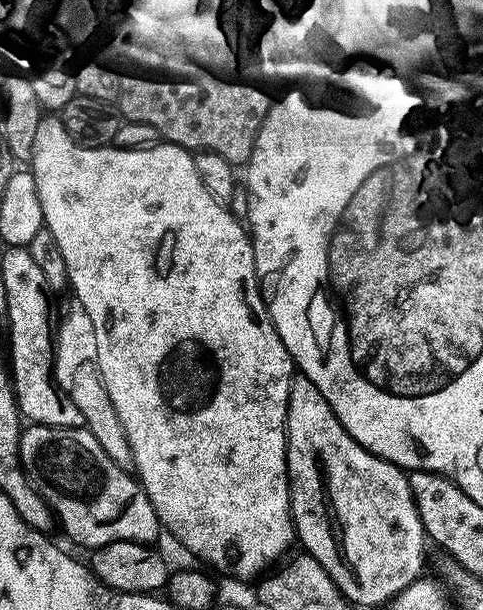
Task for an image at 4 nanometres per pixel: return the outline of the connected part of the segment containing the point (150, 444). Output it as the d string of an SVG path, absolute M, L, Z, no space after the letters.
M45 117L41 121L41 125L37 125L37 134L33 140L33 153L29 160L29 170L33 178L36 179L37 196L41 201L41 213L43 214L43 226L49 233L53 235L53 241L57 243L58 249L61 251L61 257L64 258L68 271L68 284L73 292L74 298L84 307L85 313L89 315L93 321L93 329L97 337L97 357L95 364L99 367L101 377L105 389L113 403L113 407L117 411L117 417L123 426L124 433L127 435L128 445L131 448L131 463L133 464L134 474L137 476L143 492L149 497L149 501L153 505L155 515L158 517L160 524L164 528L167 527L196 555L199 559L204 559L207 563L212 563L215 567L220 567L223 573L228 576L238 576L244 580L250 580L255 575L258 576L266 563L274 564L279 554L286 549L292 542L296 542L295 520L291 518L291 496L287 485L287 402L289 401L289 385L291 384L291 376L296 374L297 368L291 359L291 354L285 349L285 345L281 341L281 337L277 333L277 329L271 323L271 315L267 312L267 305L263 302L261 288L259 286L259 277L255 273L255 254L251 248L251 236L248 228L244 224L238 223L231 216L230 210L224 204L214 200L205 185L201 183L201 177L195 168L195 155L188 151L185 147L179 147L176 143L168 143L166 141L156 142L155 146L149 149L141 149L140 151L125 151L122 149L112 149L111 147L79 147L69 137L69 133L65 133L62 118Z

